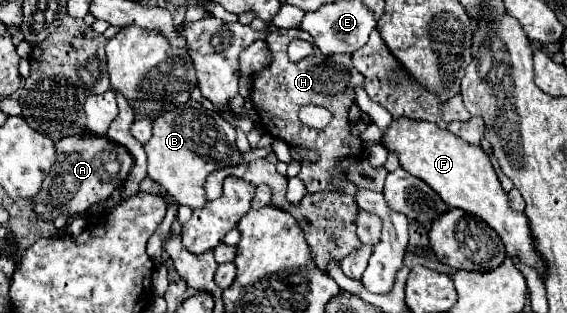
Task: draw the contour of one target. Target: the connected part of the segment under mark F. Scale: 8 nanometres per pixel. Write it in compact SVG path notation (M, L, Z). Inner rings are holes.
M409 118L393 120L381 142L389 152L397 152L401 166L409 174L425 180L447 206L481 216L493 230L497 230L497 234L501 234L507 254L511 258L521 258L527 266L533 266L537 274L541 274L541 280L545 280L547 266L533 244L529 220L525 218L525 212L517 214L517 210L509 210L507 192L501 188L489 154L481 146L465 144L463 138L457 138L449 130L441 130L433 122L417 122Z

